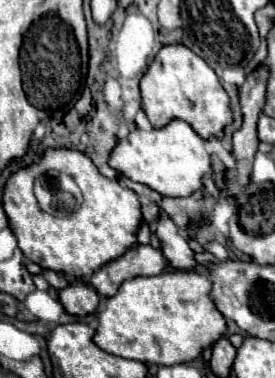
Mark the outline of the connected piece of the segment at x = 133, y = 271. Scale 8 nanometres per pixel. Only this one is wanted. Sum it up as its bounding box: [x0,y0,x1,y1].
[89,245,165,297]

